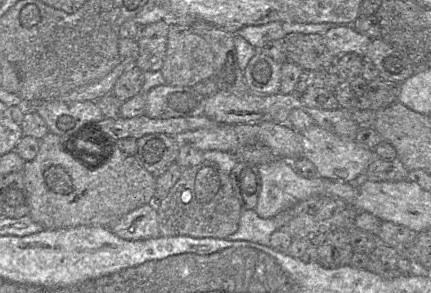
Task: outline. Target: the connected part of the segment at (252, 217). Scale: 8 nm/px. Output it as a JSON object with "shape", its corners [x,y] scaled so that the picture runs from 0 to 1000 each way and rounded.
{"shape":[[[566,713],[559,724],[550,788],[522,816],[568,819],[626,840],[626,812],[638,788],[640,761],[633,747],[610,747],[592,717]]]}

